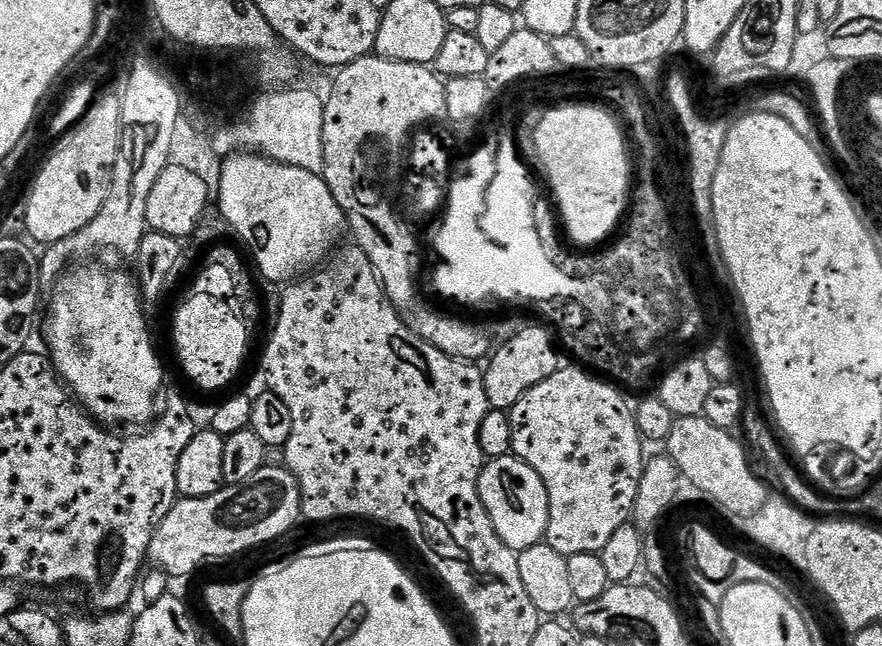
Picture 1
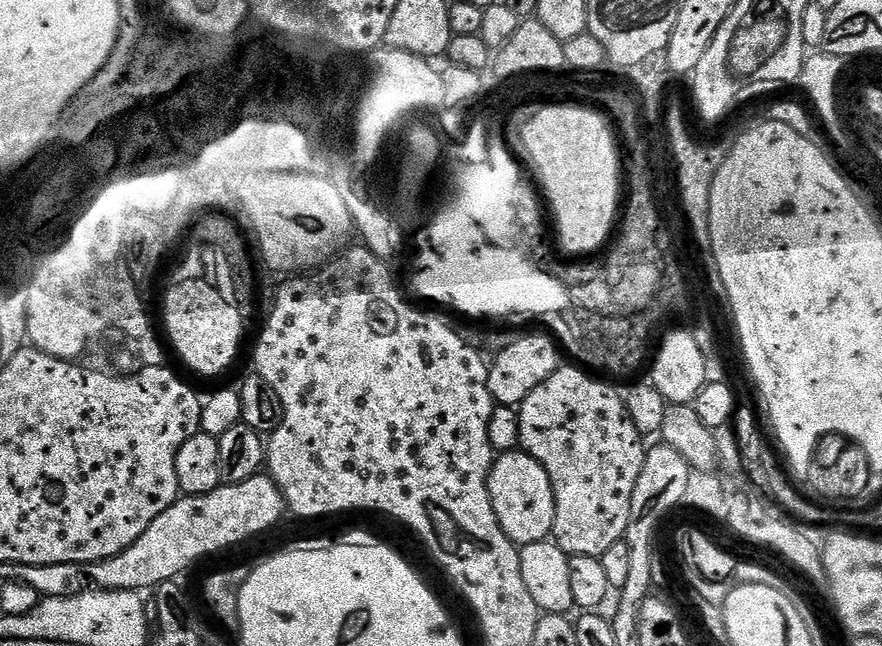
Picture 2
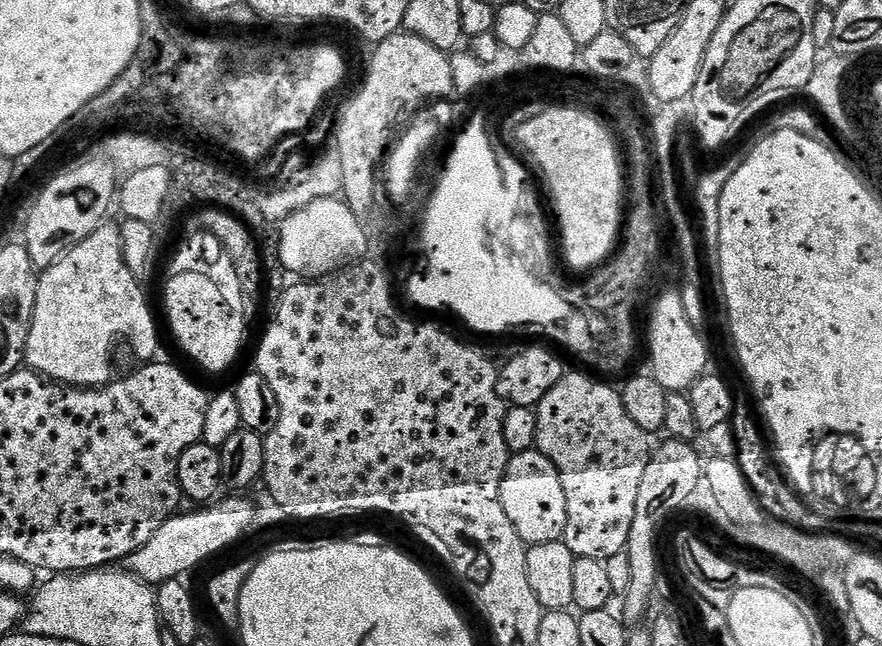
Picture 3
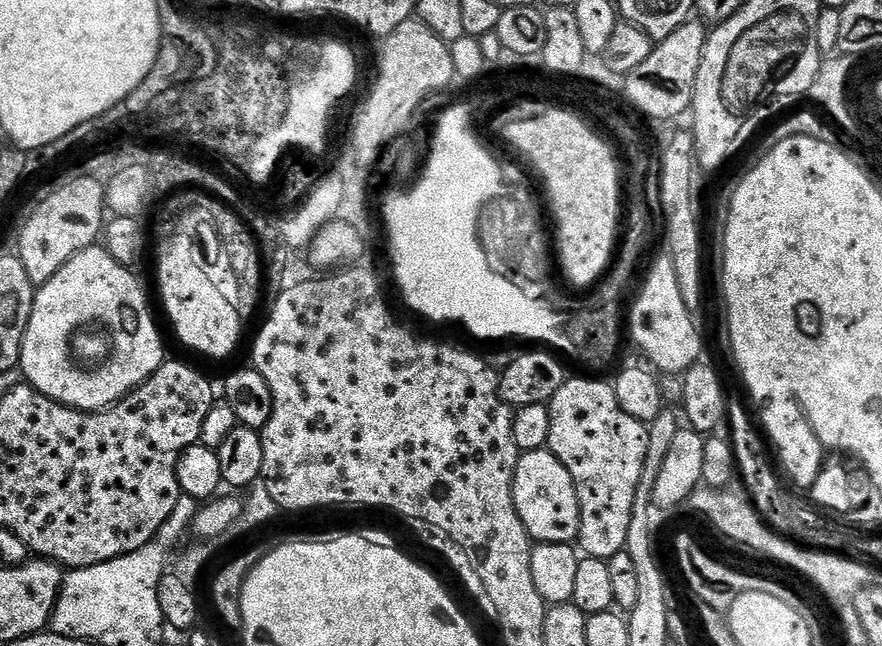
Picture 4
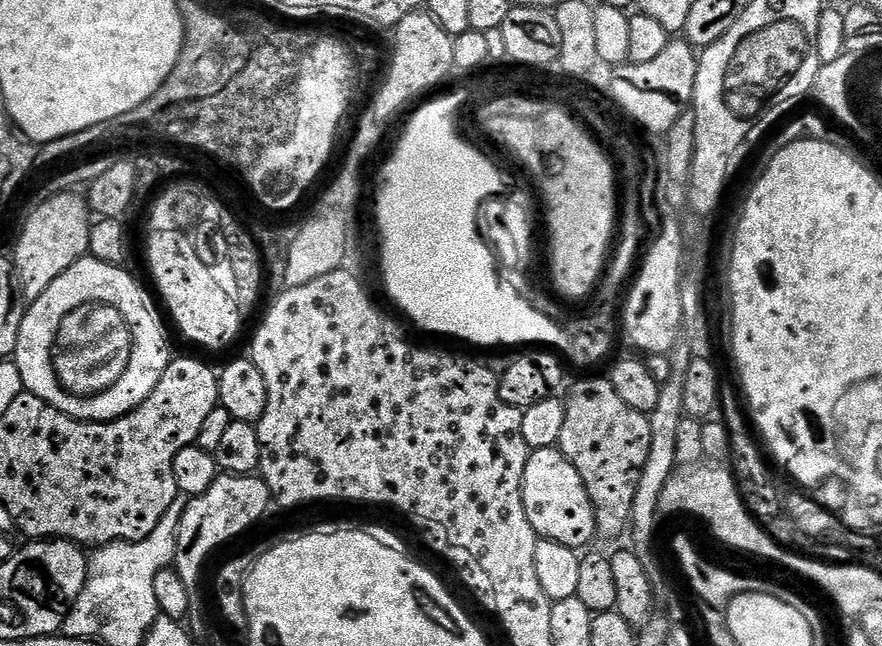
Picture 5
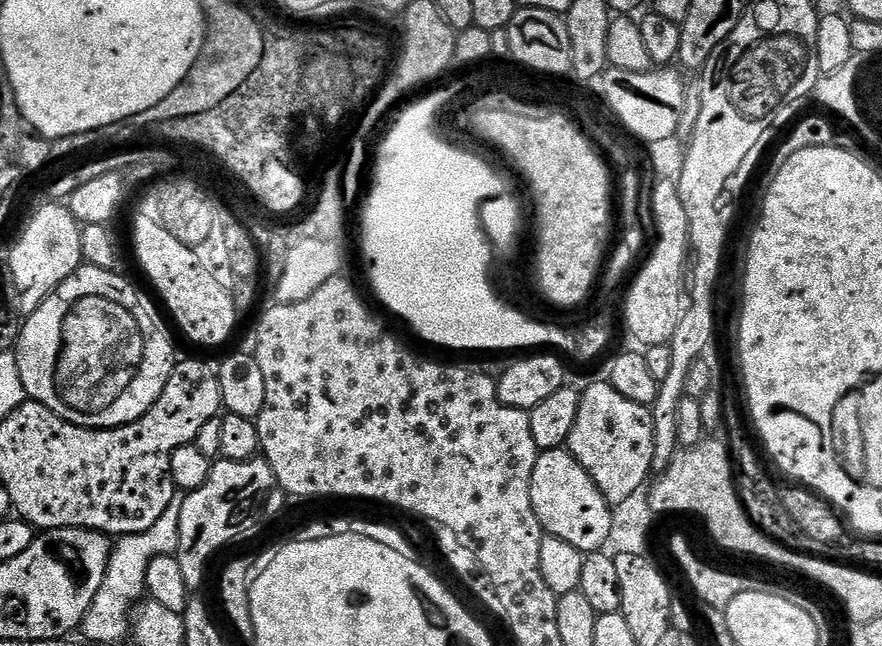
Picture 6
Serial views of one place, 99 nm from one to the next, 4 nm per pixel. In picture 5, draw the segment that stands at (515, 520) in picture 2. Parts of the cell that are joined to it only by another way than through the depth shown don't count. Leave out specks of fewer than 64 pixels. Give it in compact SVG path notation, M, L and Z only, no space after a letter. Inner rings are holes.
M559 447L529 451L526 474L522 474L522 506L526 506L526 518L530 518L539 539L562 542L562 546L577 550L587 549L591 545L588 543L597 539L594 506L590 494L586 494L582 474L574 470Z

